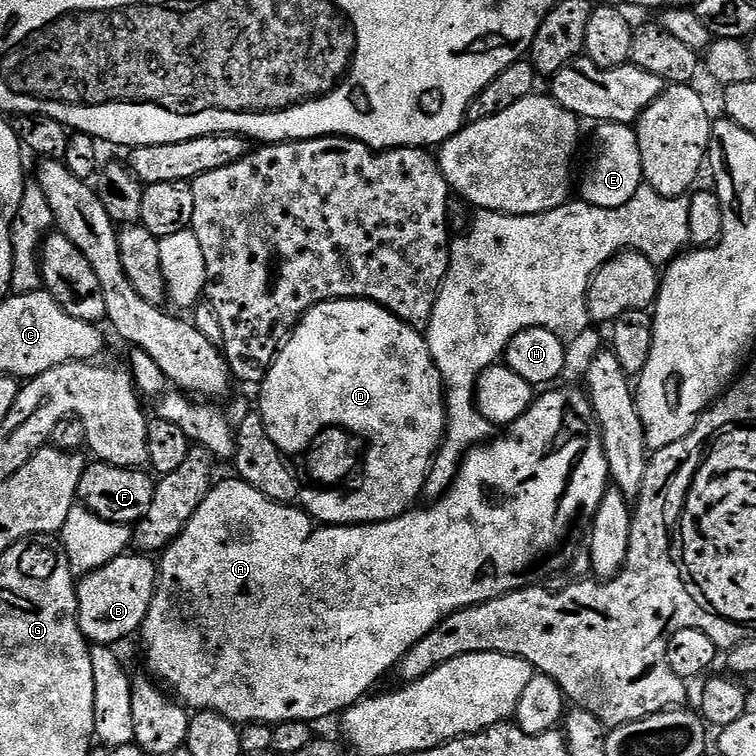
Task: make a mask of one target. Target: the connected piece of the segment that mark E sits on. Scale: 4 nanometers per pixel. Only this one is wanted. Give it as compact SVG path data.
M601 123L596 132L596 157L584 176L584 181L579 181L579 195L588 204L599 208L617 208L626 206L634 194L644 184L644 171L642 170L642 154L638 150L636 130L630 124L605 124Z

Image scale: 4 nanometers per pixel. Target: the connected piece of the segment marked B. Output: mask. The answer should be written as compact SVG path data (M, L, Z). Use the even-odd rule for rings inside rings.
M125 554L106 562L93 572L83 573L76 586L78 598L78 622L89 645L116 646L127 636L135 637L144 625L150 602L156 593L158 564L148 554Z

